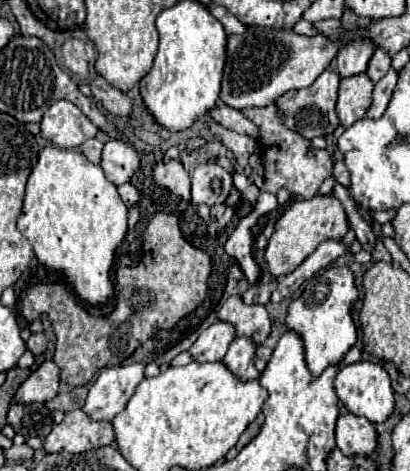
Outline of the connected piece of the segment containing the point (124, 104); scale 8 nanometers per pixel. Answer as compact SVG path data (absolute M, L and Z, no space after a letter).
M97 77L91 83L91 91L93 91L95 101L101 101L101 105L105 107L107 113L119 115L119 117L131 117L131 107L133 107L131 97L127 97L117 87L109 85L103 77Z

